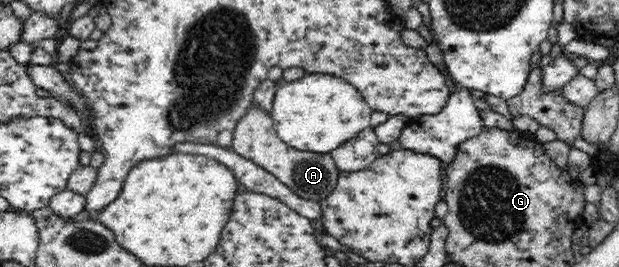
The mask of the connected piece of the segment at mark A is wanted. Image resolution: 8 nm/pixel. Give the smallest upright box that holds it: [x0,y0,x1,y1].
[231,104,340,202]

